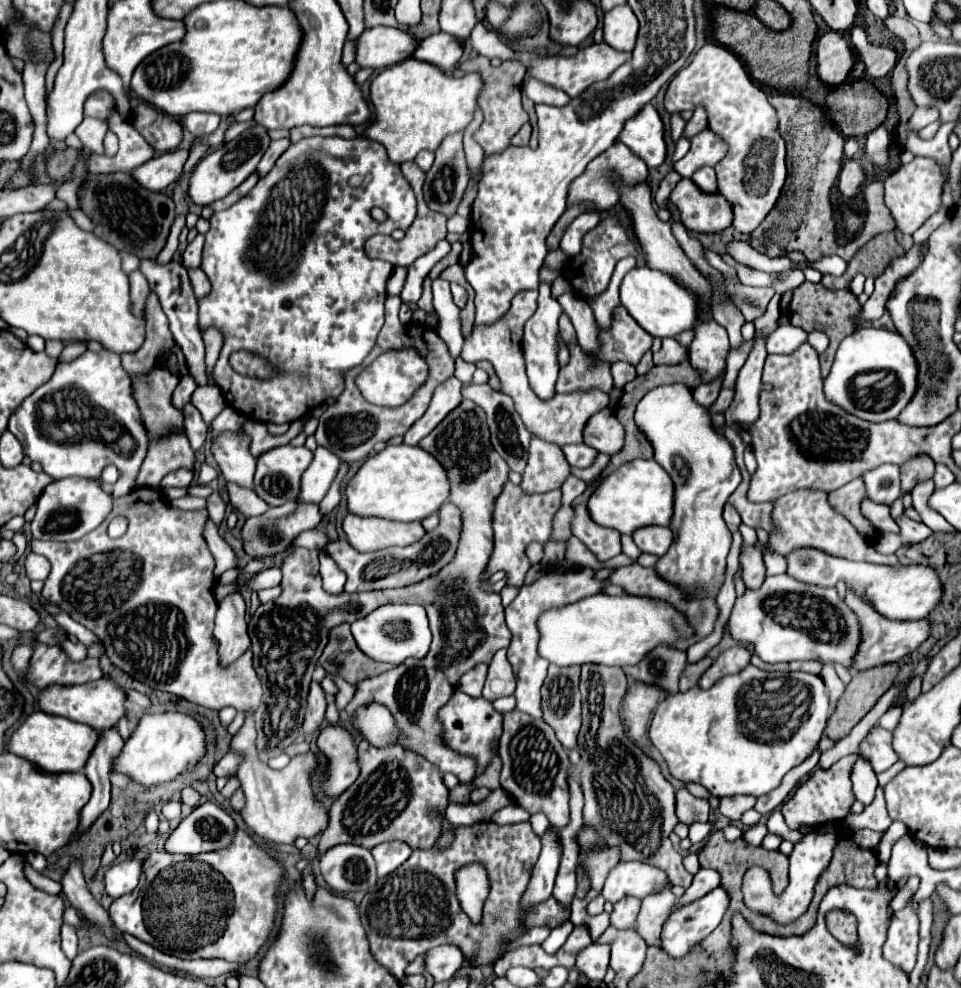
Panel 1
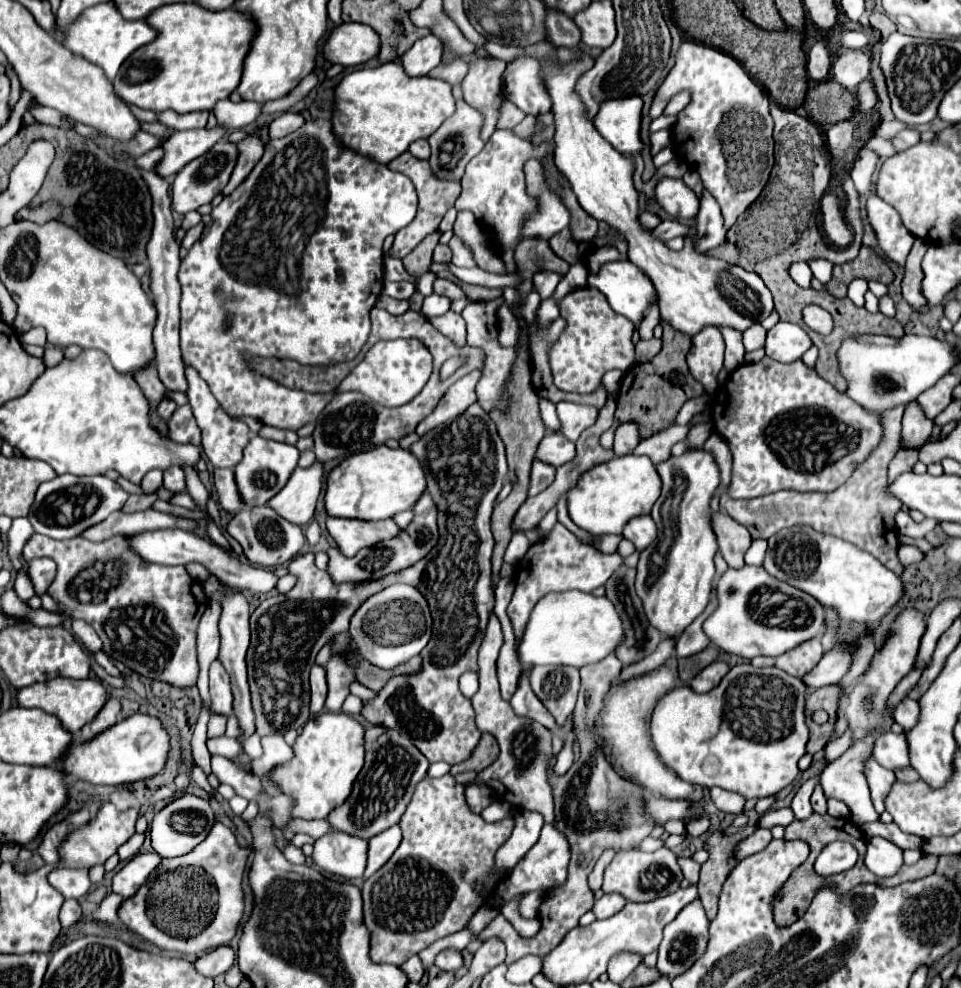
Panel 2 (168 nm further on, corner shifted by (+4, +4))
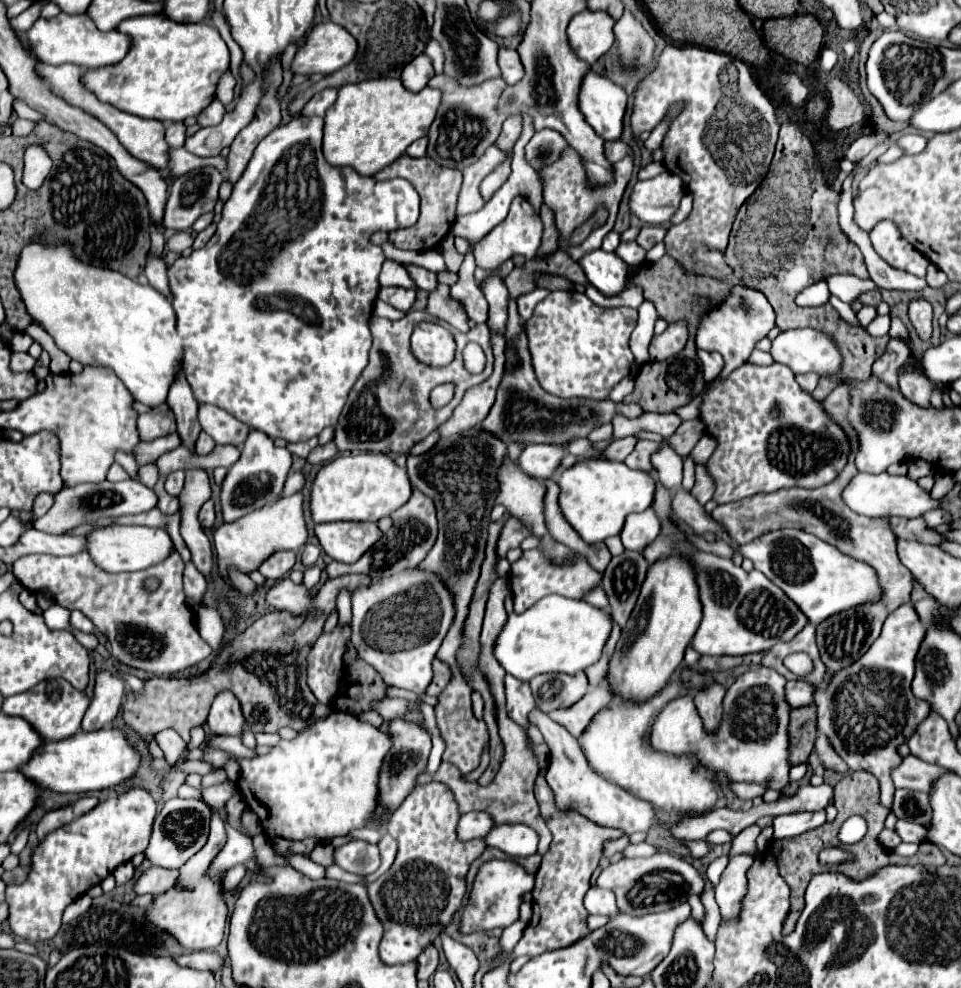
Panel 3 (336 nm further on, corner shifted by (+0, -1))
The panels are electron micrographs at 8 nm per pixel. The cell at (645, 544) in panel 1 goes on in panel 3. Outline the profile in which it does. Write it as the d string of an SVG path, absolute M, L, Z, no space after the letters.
M652 508L626 516L620 540L628 550L644 550L660 534L660 520Z

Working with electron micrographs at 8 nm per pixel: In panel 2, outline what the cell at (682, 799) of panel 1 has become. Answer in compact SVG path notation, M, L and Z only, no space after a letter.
M706 815L690 817L690 819L686 821L686 831L688 831L688 835L694 835L694 837L698 837L698 835L706 833L706 831L708 831L708 827L710 827L710 821L708 821L708 817L706 817Z

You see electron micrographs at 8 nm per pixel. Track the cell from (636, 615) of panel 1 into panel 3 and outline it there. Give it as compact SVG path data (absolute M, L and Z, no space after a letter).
M550 594L522 614L512 612L494 642L494 658L514 678L528 682L538 674L576 674L598 660L608 640L610 614L582 600Z

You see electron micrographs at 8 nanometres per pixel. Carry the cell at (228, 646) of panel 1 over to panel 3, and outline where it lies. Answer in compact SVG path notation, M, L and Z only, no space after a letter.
M222 692L216 696L208 714L208 728L216 736L242 736L244 720L232 692Z

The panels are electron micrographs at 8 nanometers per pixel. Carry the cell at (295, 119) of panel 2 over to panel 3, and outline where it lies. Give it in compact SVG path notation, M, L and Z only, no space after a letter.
M326 88L326 90L318 92L318 94L306 104L306 108L302 110L302 114L306 114L306 116L312 116L312 114L324 116L326 108L330 108L330 106L336 102L336 96L338 96L338 90L336 90L336 88Z

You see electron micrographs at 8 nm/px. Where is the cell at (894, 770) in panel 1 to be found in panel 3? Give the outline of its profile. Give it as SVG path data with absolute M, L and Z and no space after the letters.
M904 788L896 790L892 812L896 814L896 818L910 820L916 824L926 824L932 818L930 796L926 792L914 792L914 790L904 790Z

